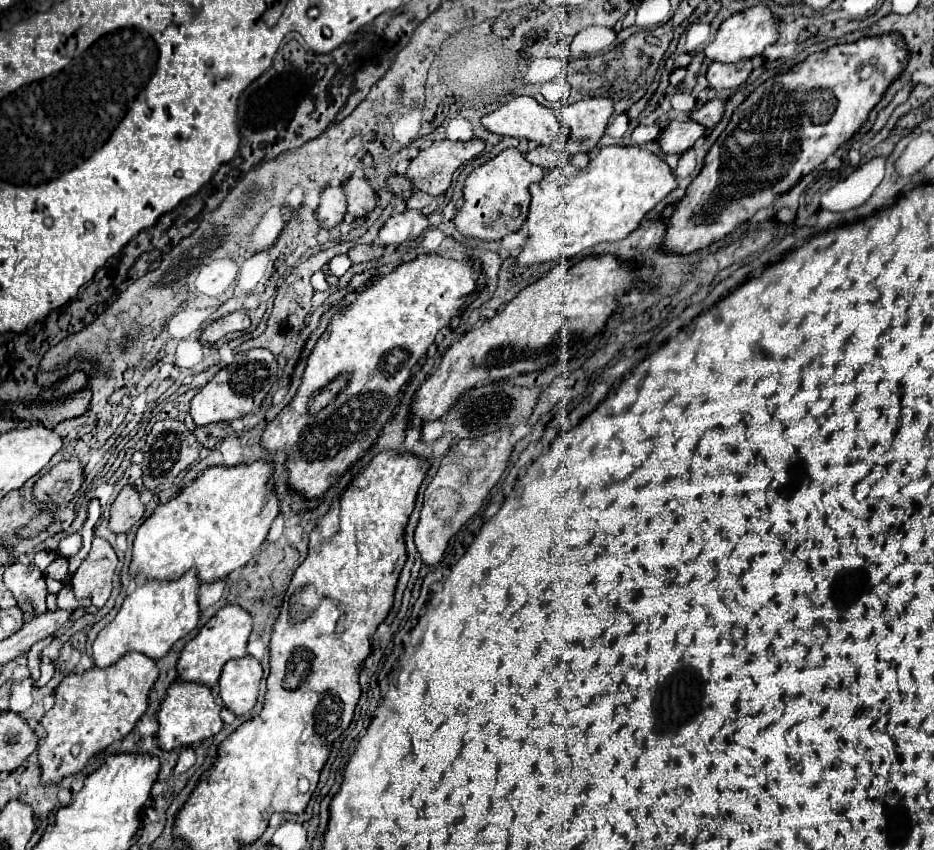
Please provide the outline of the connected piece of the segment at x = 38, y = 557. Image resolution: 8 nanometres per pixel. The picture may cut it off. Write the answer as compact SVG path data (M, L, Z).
M43 550L43 552L37 552L37 554L35 554L33 562L35 562L35 566L37 566L41 572L45 572L45 570L47 570L47 566L49 566L49 564L51 564L55 558L57 558L57 552Z

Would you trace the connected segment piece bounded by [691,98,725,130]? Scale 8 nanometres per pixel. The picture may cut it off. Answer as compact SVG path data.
M715 98L715 100L707 102L705 106L701 106L699 110L691 112L691 118L693 118L695 122L701 122L701 124L705 126L705 130L711 130L711 128L721 120L723 110L725 110L725 102L719 100L719 98Z

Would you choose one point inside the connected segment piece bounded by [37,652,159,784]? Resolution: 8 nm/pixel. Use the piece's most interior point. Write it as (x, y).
(91, 710)

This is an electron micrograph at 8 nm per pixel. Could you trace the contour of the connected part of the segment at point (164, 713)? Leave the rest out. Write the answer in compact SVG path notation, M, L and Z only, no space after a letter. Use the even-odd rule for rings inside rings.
M175 682L167 698L161 702L161 710L157 714L159 720L159 730L157 730L157 744L161 750L169 752L175 748L191 746L195 742L203 742L223 728L223 722L219 718L221 706L215 702L213 694L209 688L203 688L201 684L189 684L189 682Z

